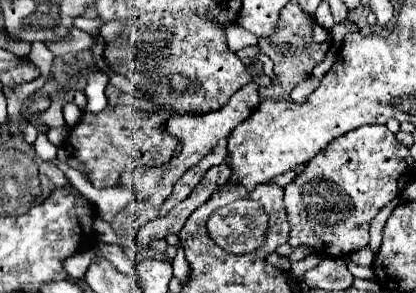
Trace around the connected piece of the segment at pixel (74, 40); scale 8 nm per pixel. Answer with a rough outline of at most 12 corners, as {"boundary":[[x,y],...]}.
{"boundary":[[71,27],[69,37],[45,41],[55,57],[89,49],[93,39]]}

